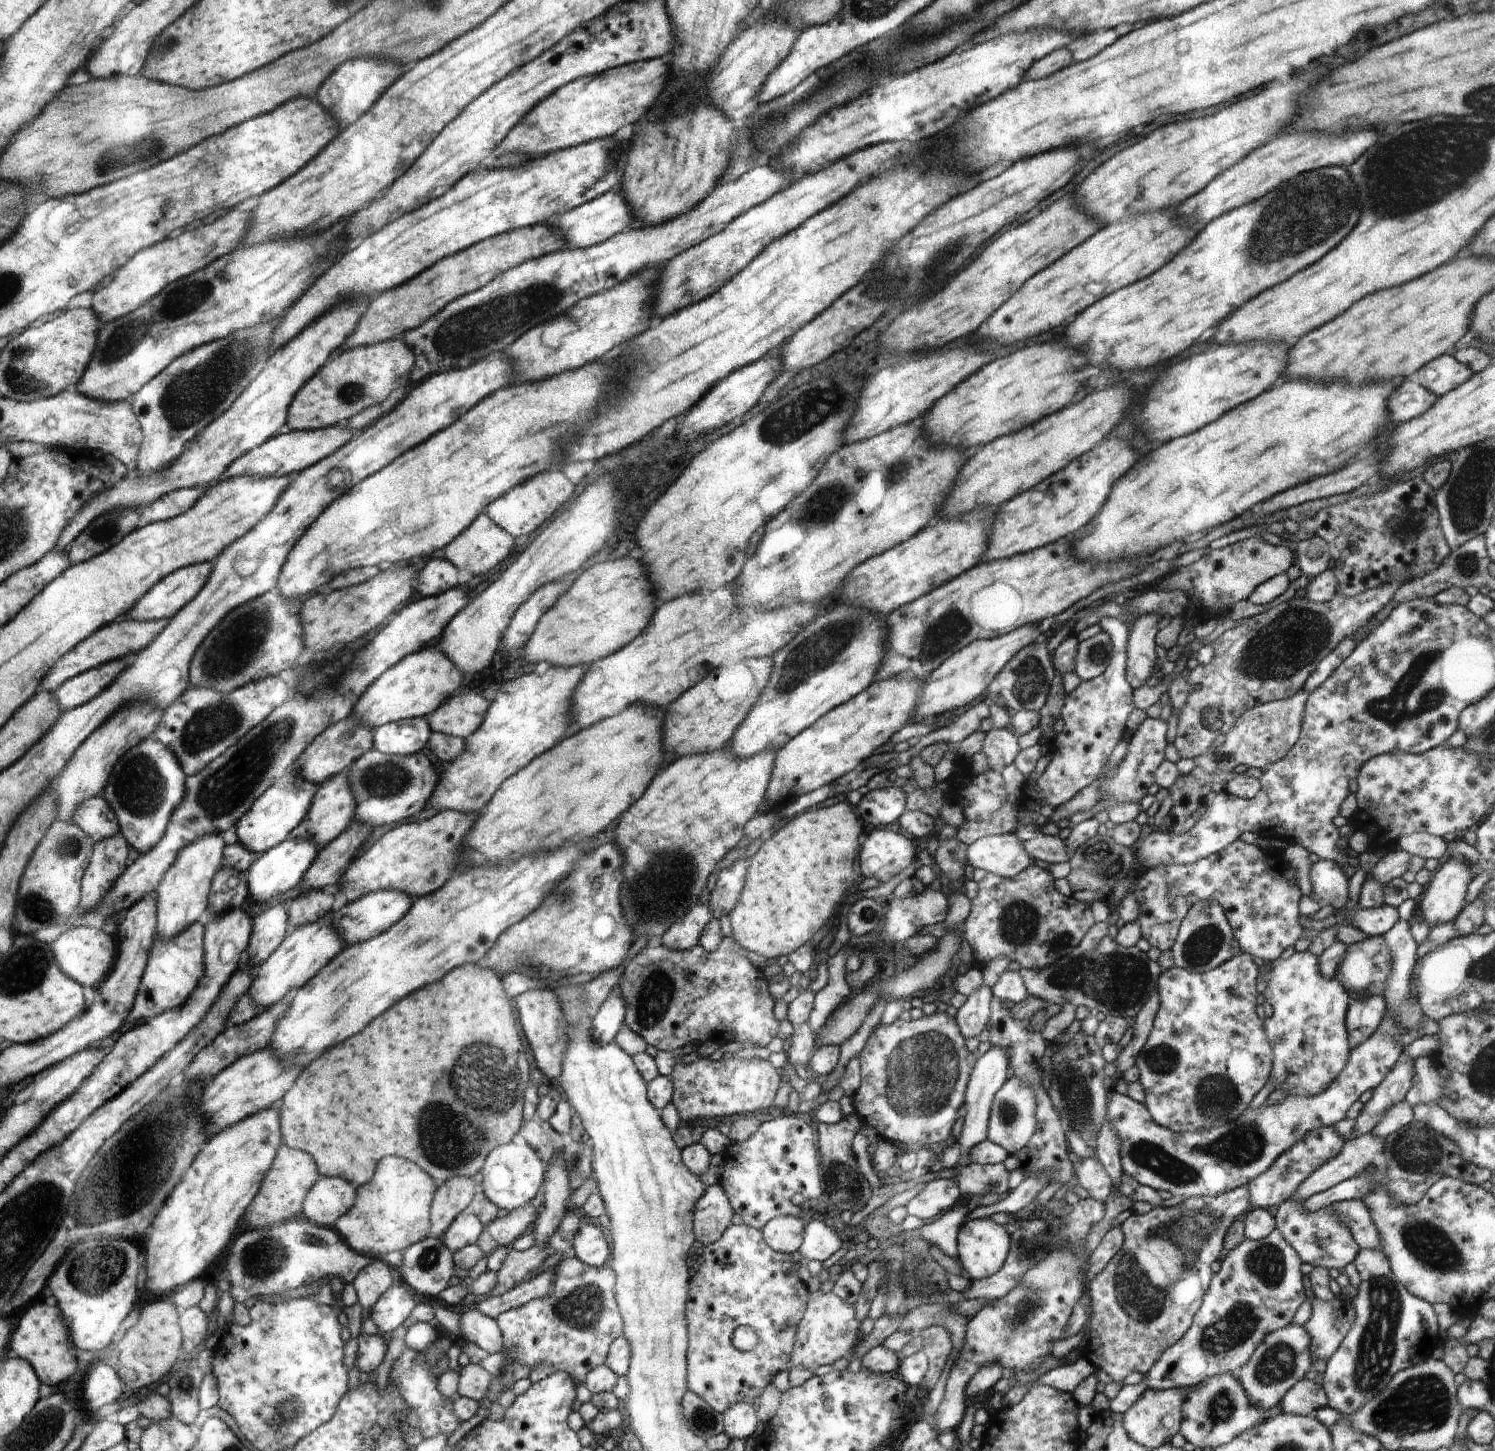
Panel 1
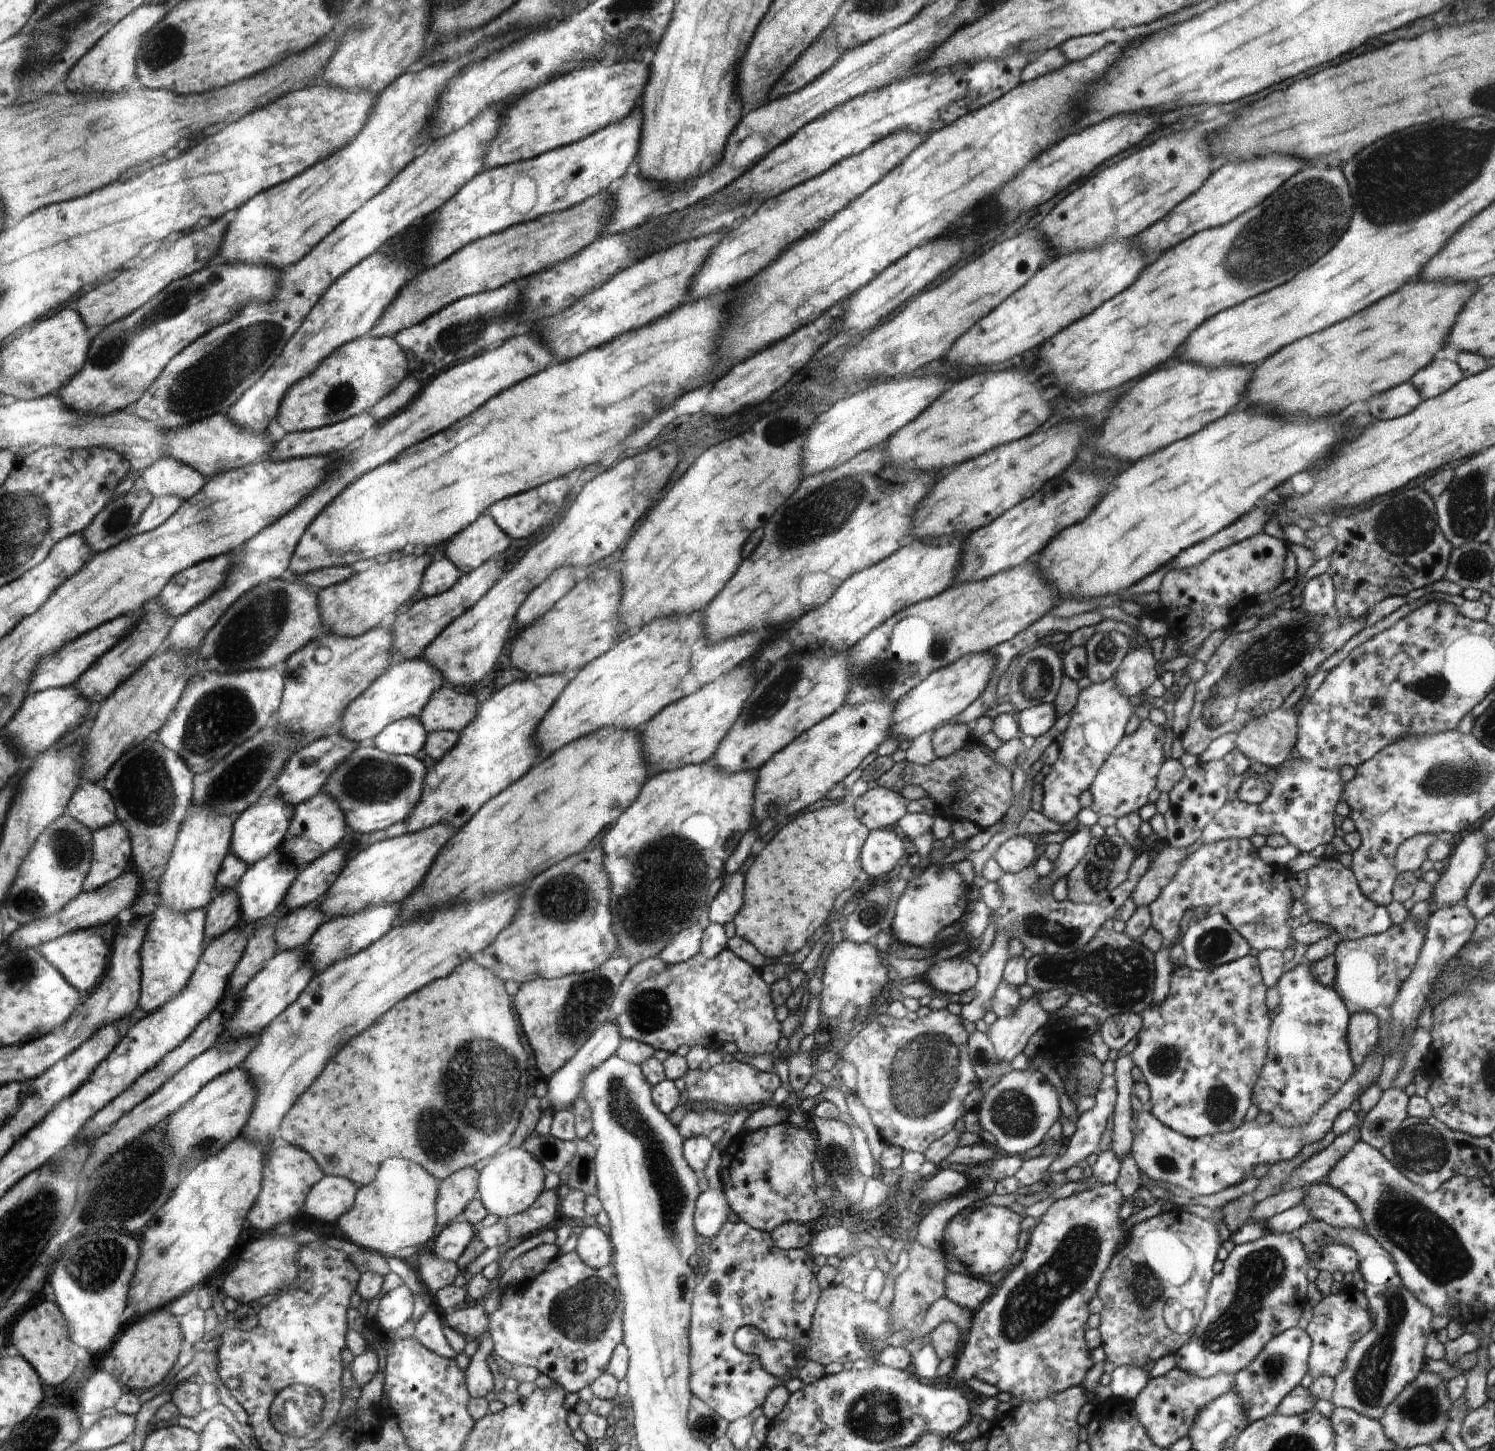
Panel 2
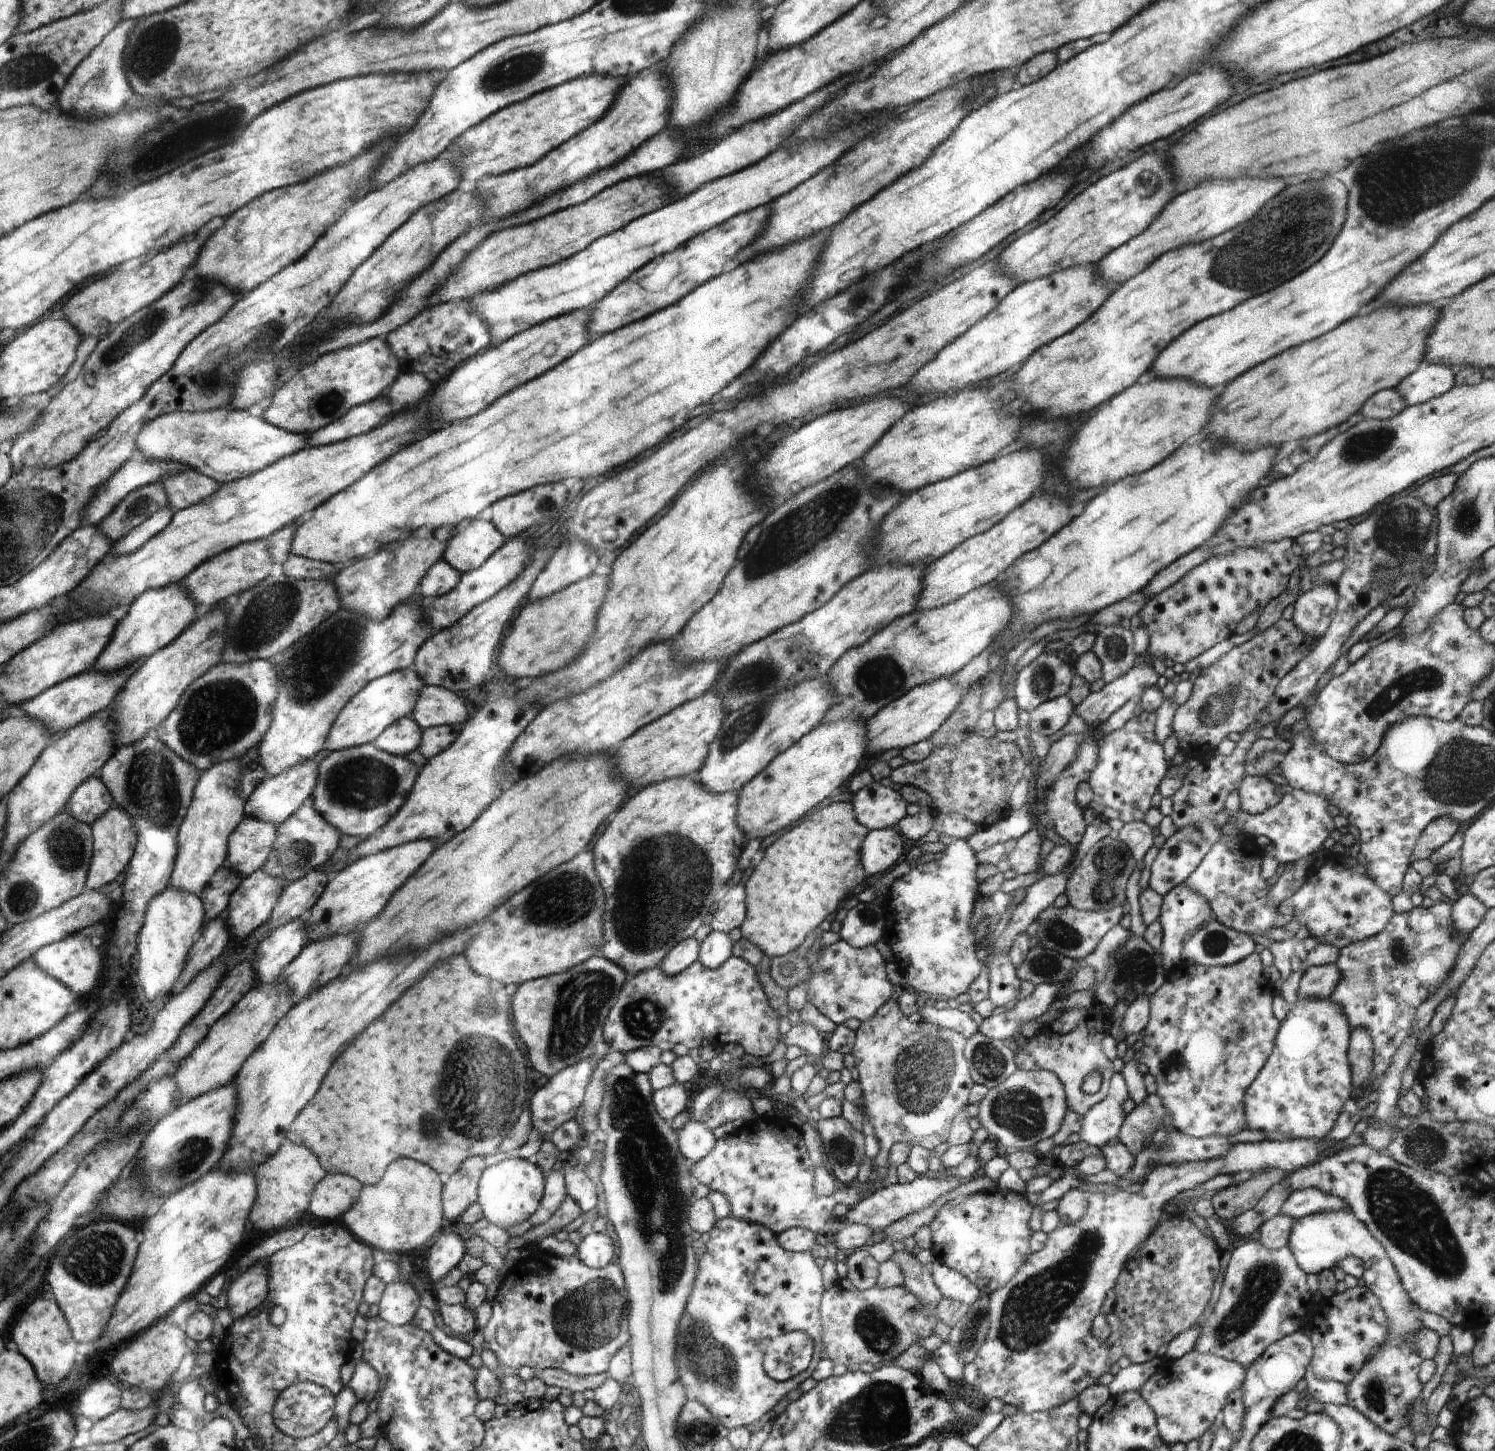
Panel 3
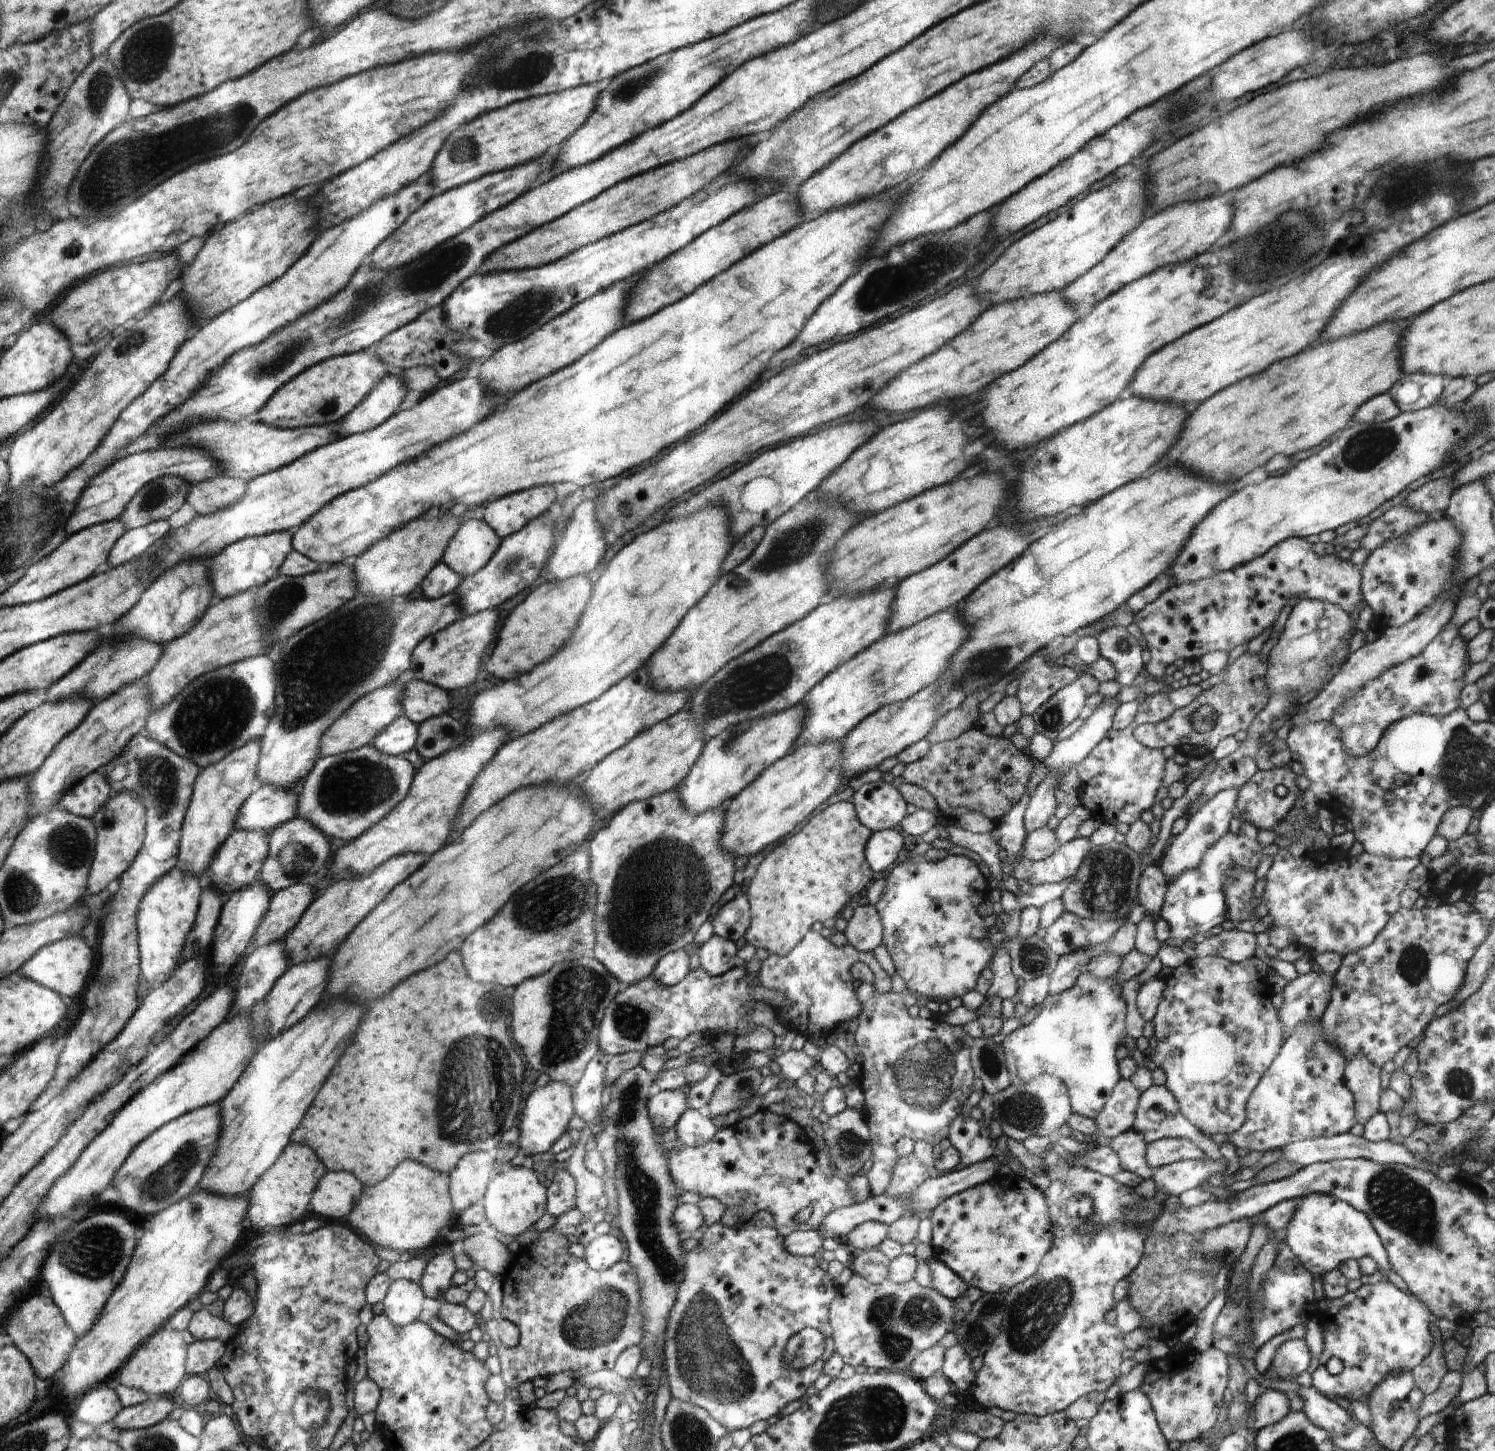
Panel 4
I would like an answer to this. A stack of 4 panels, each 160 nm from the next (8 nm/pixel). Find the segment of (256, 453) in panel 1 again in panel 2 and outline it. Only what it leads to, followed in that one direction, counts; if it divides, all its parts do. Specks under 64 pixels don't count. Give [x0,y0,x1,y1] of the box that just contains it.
[272,412,377,460]

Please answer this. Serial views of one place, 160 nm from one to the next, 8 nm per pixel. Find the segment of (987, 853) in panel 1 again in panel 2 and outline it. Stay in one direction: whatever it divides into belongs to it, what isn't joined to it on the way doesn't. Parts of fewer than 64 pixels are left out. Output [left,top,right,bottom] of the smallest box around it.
[992,837,1040,874]

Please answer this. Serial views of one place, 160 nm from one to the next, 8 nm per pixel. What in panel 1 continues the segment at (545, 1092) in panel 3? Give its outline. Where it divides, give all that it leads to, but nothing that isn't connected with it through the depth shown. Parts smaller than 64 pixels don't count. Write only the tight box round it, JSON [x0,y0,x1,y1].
[590,993,625,1045]

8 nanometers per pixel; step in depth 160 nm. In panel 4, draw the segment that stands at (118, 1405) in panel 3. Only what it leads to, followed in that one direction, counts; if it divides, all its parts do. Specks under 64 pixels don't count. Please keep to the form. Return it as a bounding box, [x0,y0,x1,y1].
[80,1386,126,1430]

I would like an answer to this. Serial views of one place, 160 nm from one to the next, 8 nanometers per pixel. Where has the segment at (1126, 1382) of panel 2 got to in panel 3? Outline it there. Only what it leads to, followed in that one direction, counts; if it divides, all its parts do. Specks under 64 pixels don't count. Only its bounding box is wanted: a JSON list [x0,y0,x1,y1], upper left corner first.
[1107,1356,1161,1397]

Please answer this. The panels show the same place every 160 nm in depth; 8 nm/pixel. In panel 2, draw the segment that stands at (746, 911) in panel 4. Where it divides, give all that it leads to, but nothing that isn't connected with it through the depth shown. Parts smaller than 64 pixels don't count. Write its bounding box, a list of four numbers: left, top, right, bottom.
[709,872,745,926]

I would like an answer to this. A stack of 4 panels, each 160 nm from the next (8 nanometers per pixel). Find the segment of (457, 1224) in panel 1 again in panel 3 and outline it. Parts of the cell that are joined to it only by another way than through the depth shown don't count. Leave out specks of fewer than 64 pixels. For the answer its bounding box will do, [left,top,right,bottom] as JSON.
[426,1236,466,1287]

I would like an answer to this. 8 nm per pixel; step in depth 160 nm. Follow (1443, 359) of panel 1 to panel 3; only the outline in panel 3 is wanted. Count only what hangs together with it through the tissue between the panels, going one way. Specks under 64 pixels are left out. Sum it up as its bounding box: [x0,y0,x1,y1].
[1395,360,1455,406]

